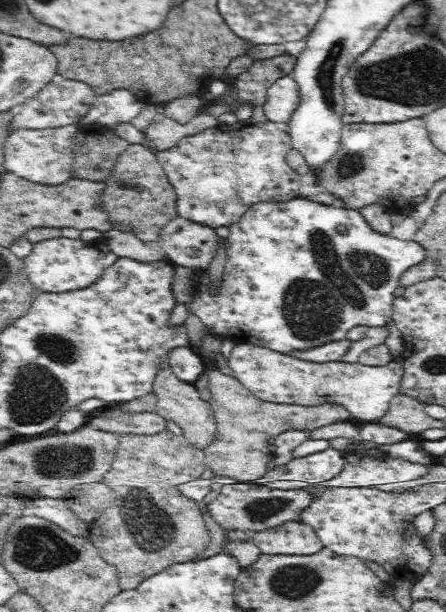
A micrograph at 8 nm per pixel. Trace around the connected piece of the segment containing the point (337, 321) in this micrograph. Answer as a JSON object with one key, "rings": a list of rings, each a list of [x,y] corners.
{"rings":[[[299,191],[299,196],[292,197],[291,200],[271,202],[271,203],[255,203],[249,207],[249,210],[239,218],[239,222],[234,222],[229,228],[227,242],[226,265],[224,266],[221,286],[217,290],[217,294],[211,294],[211,284],[207,284],[209,274],[207,270],[201,270],[199,282],[195,284],[195,294],[190,303],[178,303],[172,310],[172,316],[169,325],[182,325],[187,320],[187,314],[191,312],[193,316],[197,316],[205,326],[209,329],[219,328],[215,334],[225,337],[239,336],[243,338],[243,342],[253,343],[255,346],[267,348],[269,350],[283,353],[284,355],[301,353],[309,351],[311,348],[317,348],[333,341],[340,341],[346,338],[346,334],[357,325],[370,327],[380,327],[385,325],[389,328],[389,336],[385,338],[385,345],[391,350],[391,355],[395,359],[400,359],[404,352],[404,340],[399,328],[393,323],[392,313],[394,312],[395,290],[399,286],[399,280],[403,273],[411,266],[419,264],[427,258],[428,252],[418,242],[413,240],[405,241],[395,238],[390,234],[380,233],[371,228],[365,217],[360,214],[358,209],[350,209],[347,207],[339,208],[339,204],[324,204],[323,200],[315,200],[315,196],[303,196],[303,192]]]}

